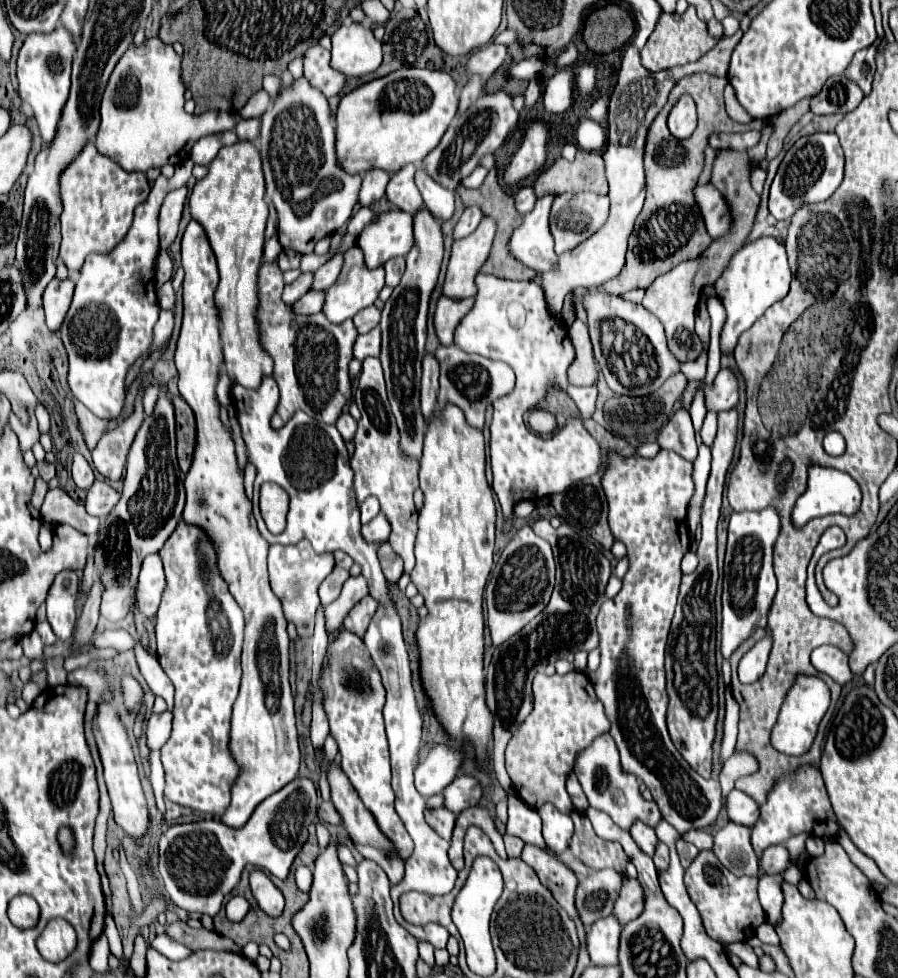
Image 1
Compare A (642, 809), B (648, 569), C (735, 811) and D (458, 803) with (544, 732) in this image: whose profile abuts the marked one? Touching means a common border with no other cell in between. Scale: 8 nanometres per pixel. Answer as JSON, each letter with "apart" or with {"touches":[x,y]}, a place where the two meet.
{"A":{"touches":[585,747]},"B":{"touches":[606,715]},"C":"apart","D":"apart"}

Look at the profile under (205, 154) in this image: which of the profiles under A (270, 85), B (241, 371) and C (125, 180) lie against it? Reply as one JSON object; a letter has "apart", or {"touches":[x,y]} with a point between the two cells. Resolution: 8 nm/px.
{"A":"apart","B":{"touches":[220,149]},"C":"apart"}

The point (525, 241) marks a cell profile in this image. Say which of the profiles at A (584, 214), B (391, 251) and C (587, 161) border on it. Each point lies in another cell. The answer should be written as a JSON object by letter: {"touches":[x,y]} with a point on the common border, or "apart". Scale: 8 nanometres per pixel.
{"A":{"touches":[549,227]},"B":"apart","C":{"touches":[546,194]}}

